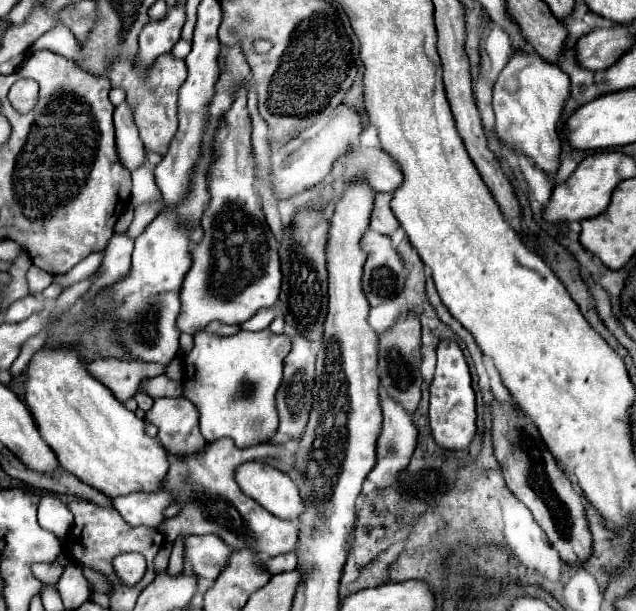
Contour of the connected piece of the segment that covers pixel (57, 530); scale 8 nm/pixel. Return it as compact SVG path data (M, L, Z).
M44 494L38 506L38 522L42 528L54 532L58 538L64 538L74 522L70 508L56 494Z

